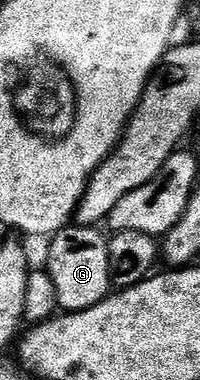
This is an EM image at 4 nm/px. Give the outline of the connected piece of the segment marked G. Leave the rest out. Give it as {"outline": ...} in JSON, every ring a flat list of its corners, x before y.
{"outline":[[66,226,52,237,47,271,55,282,57,307,66,313,82,312,110,295,109,245,93,226]]}

